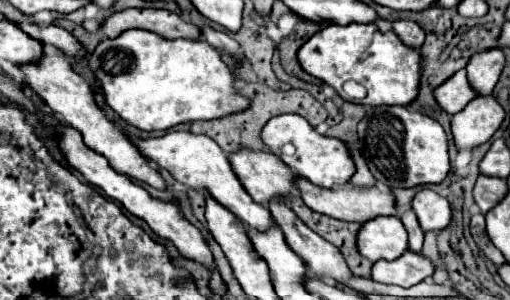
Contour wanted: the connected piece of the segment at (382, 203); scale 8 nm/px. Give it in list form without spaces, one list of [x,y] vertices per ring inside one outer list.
[[[305,181],[305,183],[301,183],[301,197],[307,203],[307,207],[311,207],[313,211],[331,215],[333,219],[341,219],[341,221],[363,223],[363,221],[373,219],[377,215],[395,215],[391,191],[383,191],[383,189],[377,189],[376,186],[371,189],[357,189],[347,183],[336,185],[331,189],[321,189],[321,187]]]

